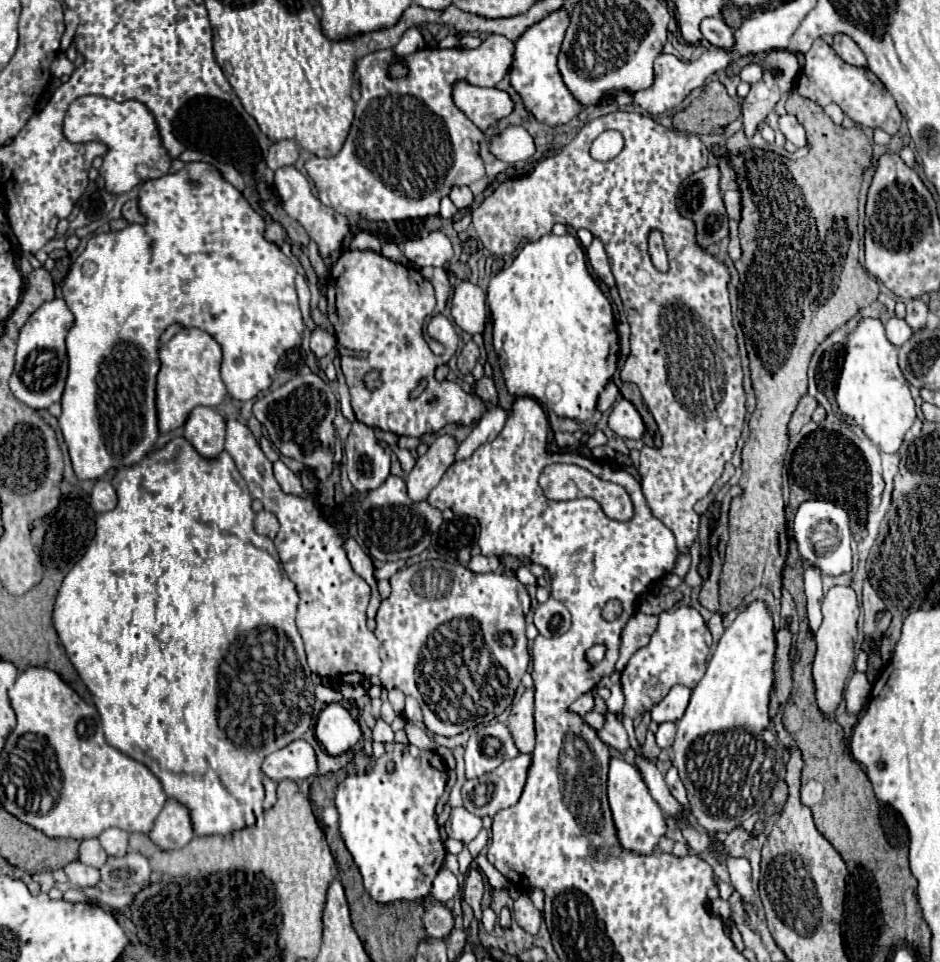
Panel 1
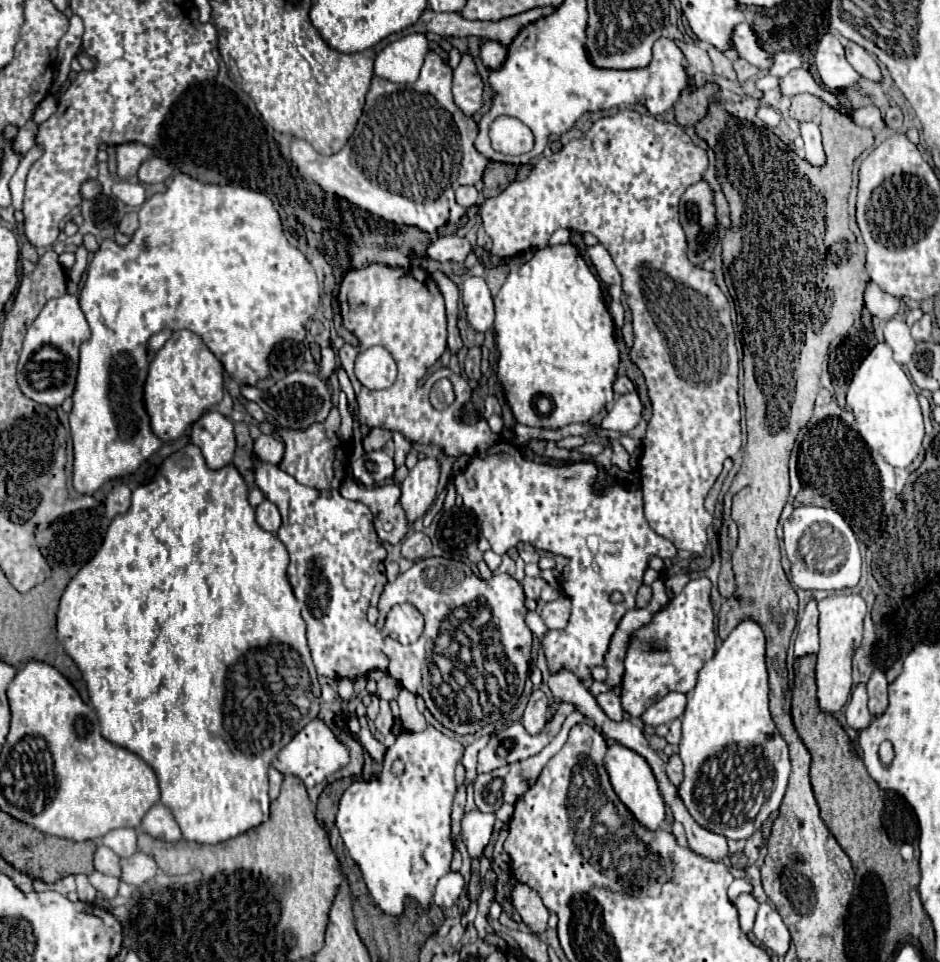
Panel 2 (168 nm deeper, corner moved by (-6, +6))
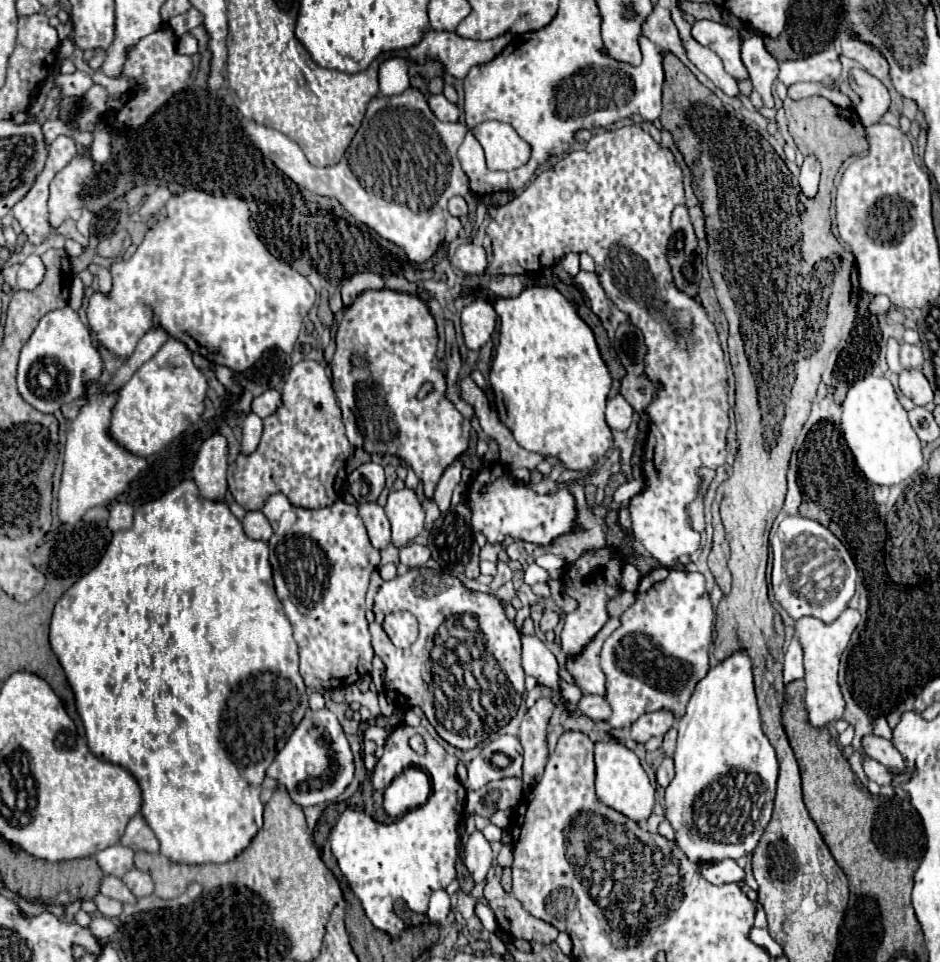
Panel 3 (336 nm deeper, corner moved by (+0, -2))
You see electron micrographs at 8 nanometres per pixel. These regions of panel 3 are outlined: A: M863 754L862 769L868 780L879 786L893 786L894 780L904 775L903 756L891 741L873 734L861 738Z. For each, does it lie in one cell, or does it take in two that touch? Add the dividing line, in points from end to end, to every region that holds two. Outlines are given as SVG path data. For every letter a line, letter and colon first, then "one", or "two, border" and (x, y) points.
A: two, border (866, 756), (877, 759), (894, 774), (899, 775)

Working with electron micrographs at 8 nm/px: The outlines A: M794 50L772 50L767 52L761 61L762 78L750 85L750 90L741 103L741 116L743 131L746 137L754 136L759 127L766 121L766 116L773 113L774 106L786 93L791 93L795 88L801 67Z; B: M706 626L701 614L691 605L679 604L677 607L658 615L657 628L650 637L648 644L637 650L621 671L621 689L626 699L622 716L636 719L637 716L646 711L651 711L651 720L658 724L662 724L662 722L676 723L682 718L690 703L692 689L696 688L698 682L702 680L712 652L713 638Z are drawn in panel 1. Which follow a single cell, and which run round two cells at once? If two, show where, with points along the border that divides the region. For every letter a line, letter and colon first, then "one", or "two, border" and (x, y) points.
A: one
B: two, border (691, 689), (687, 685), (674, 685), (651, 710)

